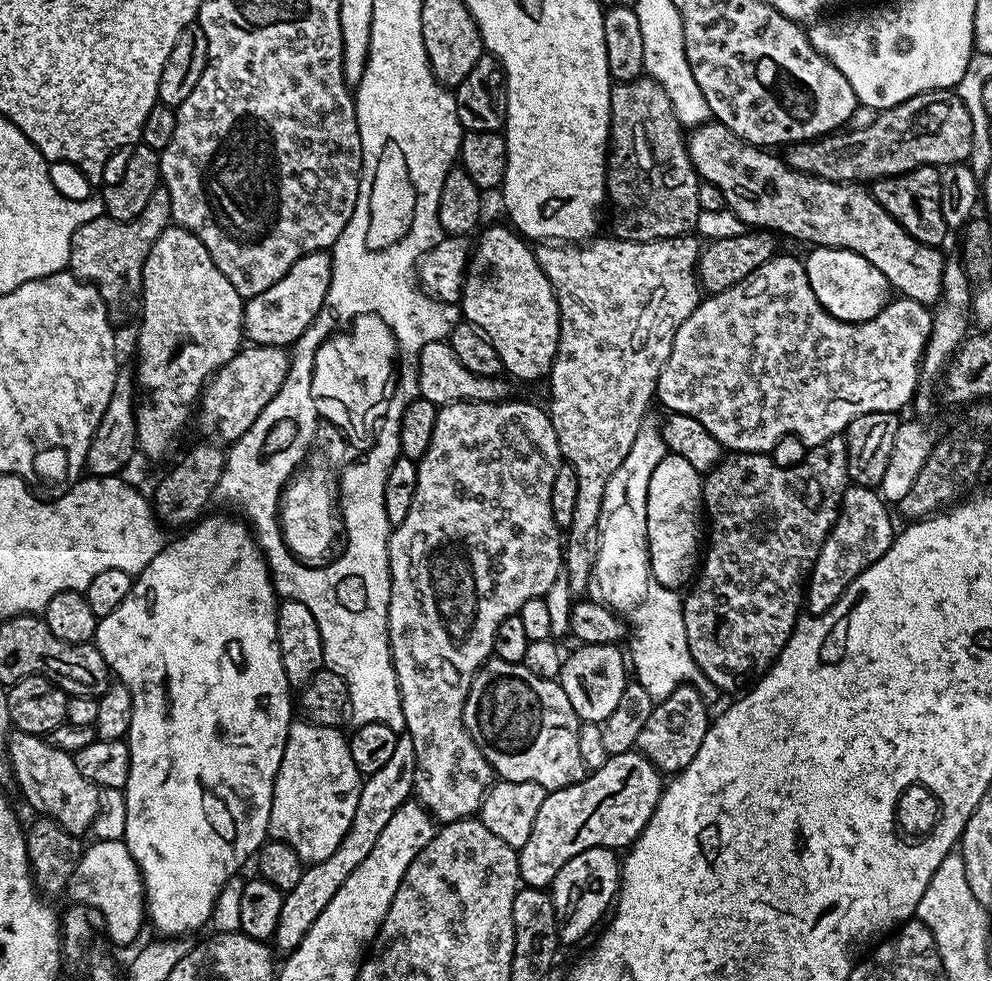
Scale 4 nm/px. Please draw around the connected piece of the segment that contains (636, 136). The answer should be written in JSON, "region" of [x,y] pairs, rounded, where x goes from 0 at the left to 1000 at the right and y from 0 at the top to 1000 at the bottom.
{"region":[[[646,80],[643,82],[627,82],[617,87],[615,96],[615,133],[613,134],[613,157],[611,160],[611,178],[609,190],[611,193],[611,204],[615,209],[617,207],[617,232],[622,242],[626,245],[642,245],[643,247],[655,247],[656,245],[666,245],[676,241],[689,241],[697,238],[702,230],[702,223],[706,218],[704,210],[704,190],[708,186],[702,177],[702,170],[698,168],[697,161],[694,160],[694,149],[691,136],[688,134],[688,127],[679,116],[675,108],[675,100],[671,100],[671,92],[663,88],[663,84],[656,80]]]}

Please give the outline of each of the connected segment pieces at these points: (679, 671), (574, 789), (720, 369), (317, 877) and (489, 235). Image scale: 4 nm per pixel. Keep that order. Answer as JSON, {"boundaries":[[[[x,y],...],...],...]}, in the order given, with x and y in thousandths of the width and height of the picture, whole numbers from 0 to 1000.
{"boundaries":[[[[662,593],[653,599],[653,614],[649,614],[645,624],[630,626],[628,631],[635,641],[635,652],[637,648],[637,677],[635,673],[635,681],[636,684],[637,681],[641,684],[640,696],[645,697],[647,703],[651,703],[651,707],[655,708],[659,716],[669,714],[680,701],[686,701],[689,697],[699,698],[706,705],[707,710],[715,717],[720,718],[720,715],[726,712],[725,702],[711,691],[708,683],[704,683],[704,679],[696,667],[696,659],[692,650],[692,634],[690,633],[690,614],[684,602],[667,597],[667,593]]],[[[640,765],[614,771],[608,781],[593,787],[582,799],[555,804],[542,825],[542,834],[538,834],[530,862],[522,865],[525,898],[534,905],[551,906],[563,887],[587,866],[632,865],[655,838],[666,806],[667,788]]],[[[783,259],[774,265],[760,279],[748,283],[740,292],[721,300],[714,300],[707,305],[703,314],[696,320],[688,332],[683,332],[683,340],[679,340],[679,353],[675,357],[675,365],[661,387],[661,404],[673,415],[674,421],[692,422],[696,426],[704,426],[720,446],[724,446],[727,458],[743,461],[777,462],[778,457],[789,444],[802,444],[811,455],[828,453],[839,444],[845,444],[854,436],[855,431],[869,422],[878,420],[906,421],[910,412],[914,413],[923,400],[923,391],[927,381],[927,370],[939,339],[940,320],[932,311],[910,304],[900,305],[880,324],[868,330],[858,330],[846,326],[836,320],[833,315],[821,304],[821,296],[817,296],[817,283],[810,274],[809,264],[801,265],[798,261]]],[[[410,748],[400,749],[397,770],[377,789],[373,789],[363,800],[361,809],[361,826],[357,826],[357,838],[353,838],[353,846],[345,854],[345,858],[329,875],[320,881],[310,881],[307,884],[303,897],[296,902],[296,907],[286,910],[284,919],[284,932],[280,932],[280,944],[276,962],[283,966],[286,972],[294,970],[308,956],[313,944],[321,940],[321,932],[333,924],[333,915],[345,907],[345,899],[369,879],[373,866],[377,866],[377,858],[389,846],[389,838],[397,834],[397,830],[405,821],[412,819],[419,802],[419,770],[417,769],[417,756]]],[[[504,228],[486,236],[483,238],[484,246],[481,249],[479,246],[475,254],[472,274],[468,277],[468,297],[462,311],[467,325],[487,338],[498,357],[502,357],[502,365],[506,365],[511,382],[521,383],[524,387],[544,387],[547,383],[549,386],[556,378],[556,367],[565,348],[565,317],[558,296],[546,271],[542,271],[539,256],[527,240]]]]}

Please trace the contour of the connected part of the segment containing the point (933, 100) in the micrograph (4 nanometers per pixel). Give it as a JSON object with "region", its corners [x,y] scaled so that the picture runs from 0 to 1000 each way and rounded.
{"region":[[[960,92],[926,94],[921,100],[913,100],[900,110],[884,113],[883,118],[872,130],[863,130],[860,135],[847,133],[830,141],[803,146],[792,158],[792,165],[800,173],[818,179],[828,179],[830,183],[848,186],[878,186],[888,183],[890,179],[907,179],[929,169],[951,169],[967,167],[977,162],[980,155],[980,114],[964,99]]]}

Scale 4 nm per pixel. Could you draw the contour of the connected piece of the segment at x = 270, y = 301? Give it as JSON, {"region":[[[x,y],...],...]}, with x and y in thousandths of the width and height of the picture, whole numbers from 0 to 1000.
{"region":[[[330,256],[315,257],[300,263],[300,267],[296,267],[293,275],[280,283],[272,296],[249,303],[246,311],[246,343],[252,345],[254,351],[264,353],[289,356],[290,351],[297,352],[322,320],[329,296],[333,296],[334,278],[335,263]]]}

